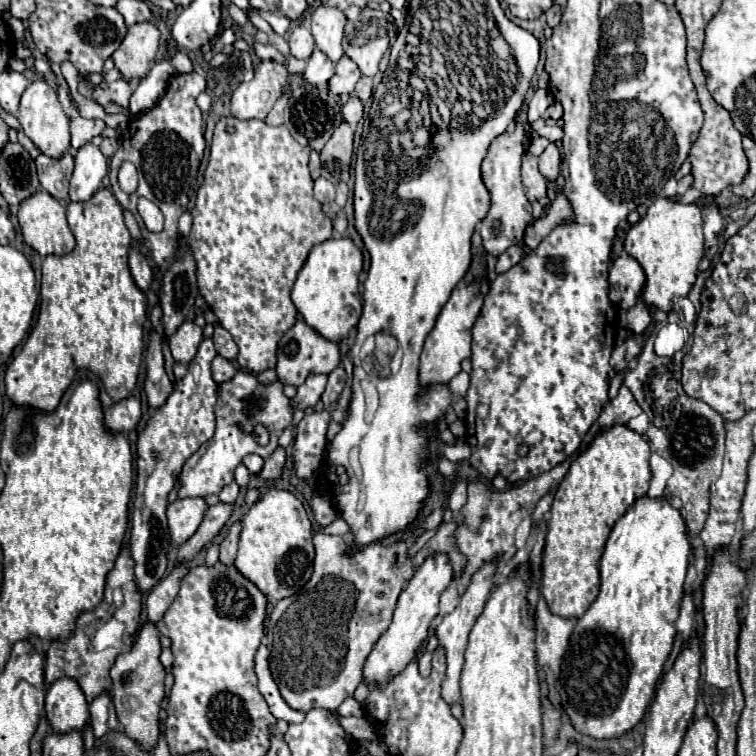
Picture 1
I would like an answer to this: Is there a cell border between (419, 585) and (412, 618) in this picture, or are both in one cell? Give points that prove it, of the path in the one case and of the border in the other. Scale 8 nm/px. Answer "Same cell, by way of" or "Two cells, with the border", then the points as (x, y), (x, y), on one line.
Same cell, by way of (420, 603)

